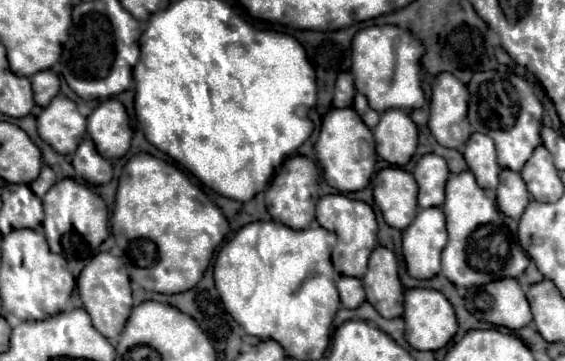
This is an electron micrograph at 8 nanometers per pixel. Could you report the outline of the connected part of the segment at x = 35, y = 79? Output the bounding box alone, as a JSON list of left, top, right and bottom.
[30,71,60,107]

